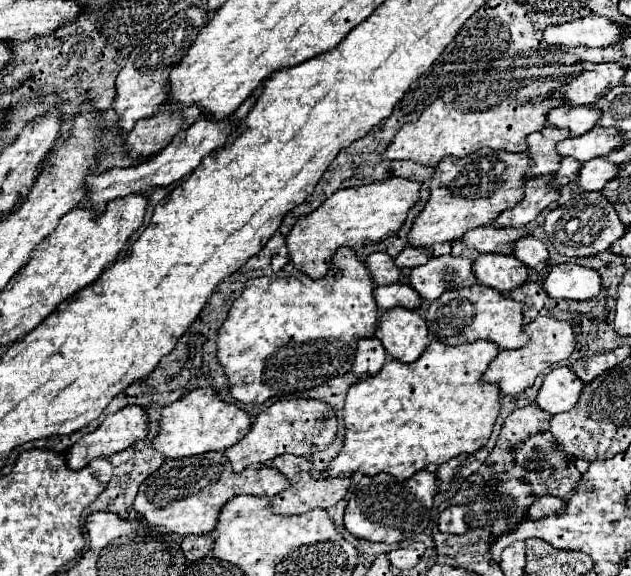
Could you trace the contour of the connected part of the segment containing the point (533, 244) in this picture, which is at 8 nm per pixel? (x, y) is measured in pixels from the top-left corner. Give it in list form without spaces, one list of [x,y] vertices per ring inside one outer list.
[[[522,237],[522,241],[514,245],[514,257],[518,257],[530,269],[536,269],[536,271],[548,269],[548,259],[550,259],[548,249],[540,239]]]

